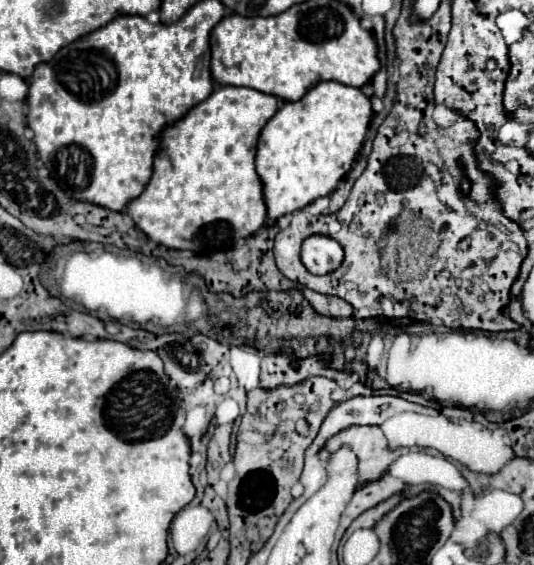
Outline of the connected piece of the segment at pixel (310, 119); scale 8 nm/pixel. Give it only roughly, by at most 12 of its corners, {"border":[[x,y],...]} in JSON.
{"border":[[322,81],[262,129],[268,217],[328,197],[362,149],[370,97]]}

